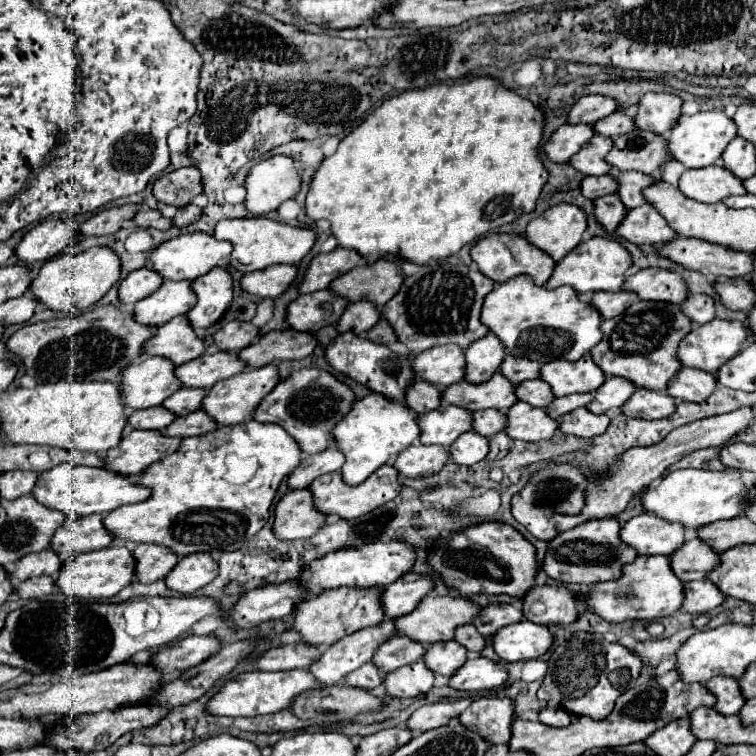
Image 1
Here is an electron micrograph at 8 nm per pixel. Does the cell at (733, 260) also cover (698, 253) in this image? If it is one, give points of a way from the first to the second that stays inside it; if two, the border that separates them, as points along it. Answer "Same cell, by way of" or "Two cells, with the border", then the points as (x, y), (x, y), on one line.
Same cell, by way of (699, 255)

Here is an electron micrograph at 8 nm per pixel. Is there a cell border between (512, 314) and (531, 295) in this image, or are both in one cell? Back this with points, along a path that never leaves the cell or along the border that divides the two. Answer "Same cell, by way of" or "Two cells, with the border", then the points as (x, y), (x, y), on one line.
Same cell, by way of (523, 305)

